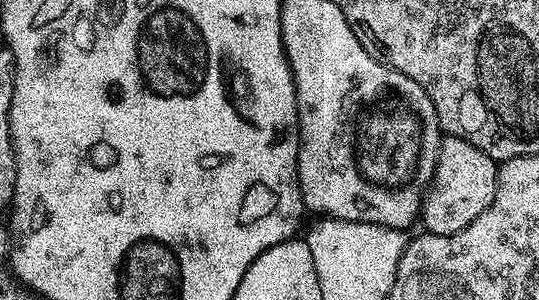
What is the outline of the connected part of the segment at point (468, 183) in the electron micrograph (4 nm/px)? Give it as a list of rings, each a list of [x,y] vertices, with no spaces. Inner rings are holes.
[[[446,134],[438,147],[437,164],[433,169],[433,179],[421,201],[420,222],[425,222],[424,230],[430,235],[454,235],[471,223],[491,203],[497,188],[498,160],[492,159],[483,149],[471,145],[471,141],[457,135]]]

